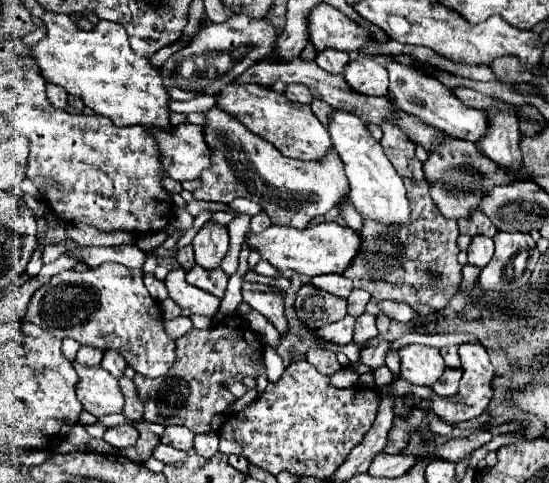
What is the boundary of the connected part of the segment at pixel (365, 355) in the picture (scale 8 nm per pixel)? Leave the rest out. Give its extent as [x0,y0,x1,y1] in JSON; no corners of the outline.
[360,341,390,371]

